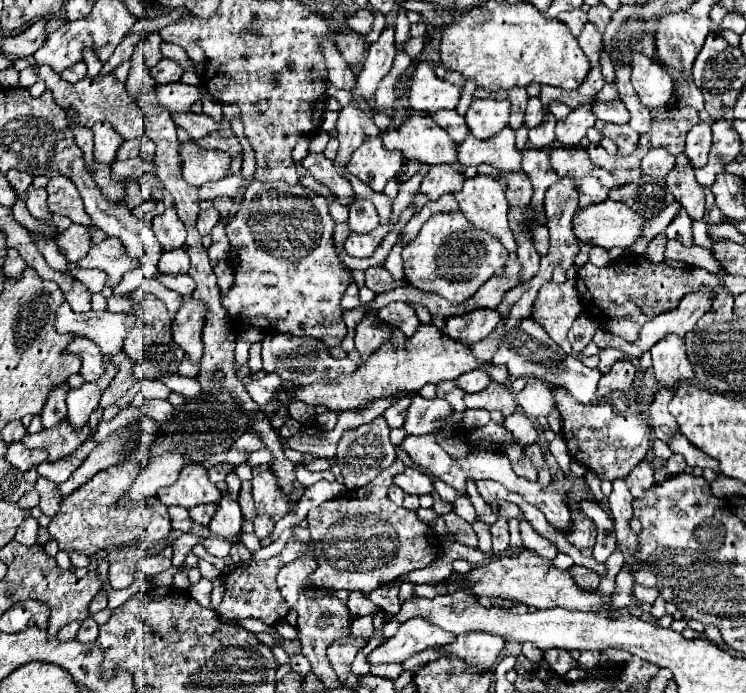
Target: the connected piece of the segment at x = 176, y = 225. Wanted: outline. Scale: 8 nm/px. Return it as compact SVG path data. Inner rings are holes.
M165 209L163 215L153 217L153 233L159 239L163 251L179 249L185 245L185 227L173 209Z

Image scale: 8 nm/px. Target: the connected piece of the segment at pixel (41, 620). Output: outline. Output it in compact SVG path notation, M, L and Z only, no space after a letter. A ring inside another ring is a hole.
M31 601L29 613L31 613L31 621L33 621L37 627L47 629L47 625L49 625L49 615L51 615L51 609L49 609L47 603L43 603L43 601L41 601L41 603Z

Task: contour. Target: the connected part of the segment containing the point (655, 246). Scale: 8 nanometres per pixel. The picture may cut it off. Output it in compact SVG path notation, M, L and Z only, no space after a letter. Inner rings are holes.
M659 233L659 235L649 243L649 247L647 247L647 251L645 251L645 257L651 259L651 263L661 263L663 251L665 251L665 243L667 243L665 233Z

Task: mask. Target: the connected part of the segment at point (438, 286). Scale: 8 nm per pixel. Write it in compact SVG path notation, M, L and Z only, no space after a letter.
M461 211L437 213L419 231L415 241L403 249L405 279L417 289L437 293L449 301L465 301L489 281L507 261L507 249L487 231L477 229Z

